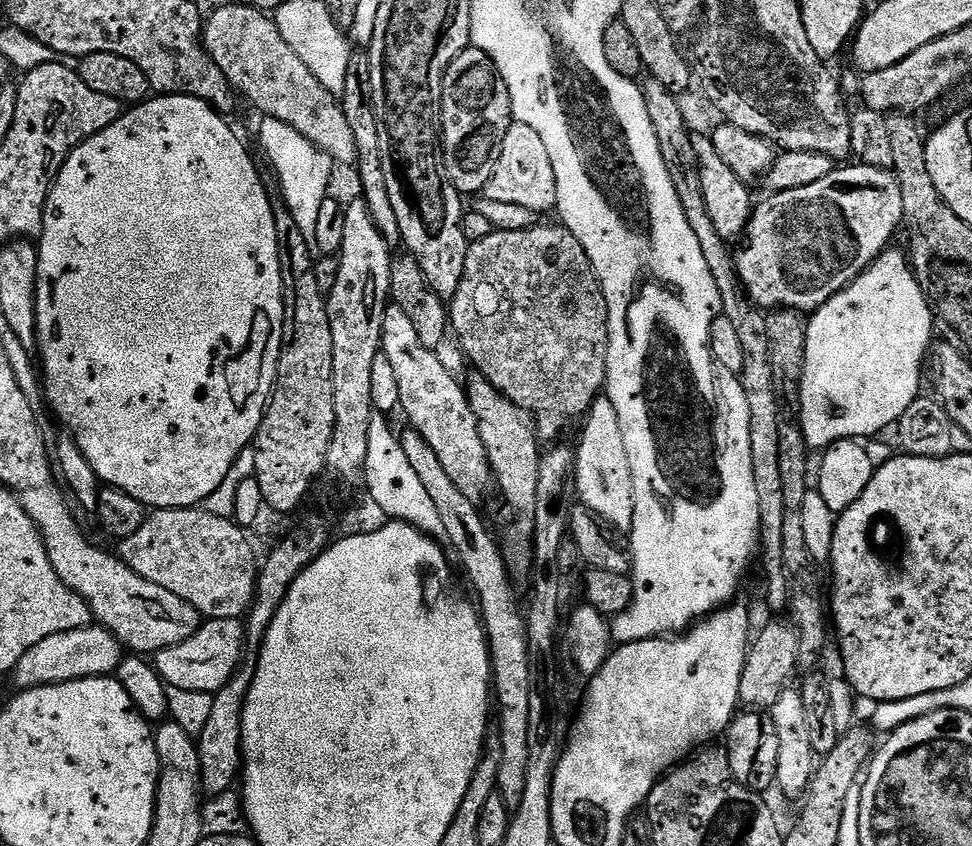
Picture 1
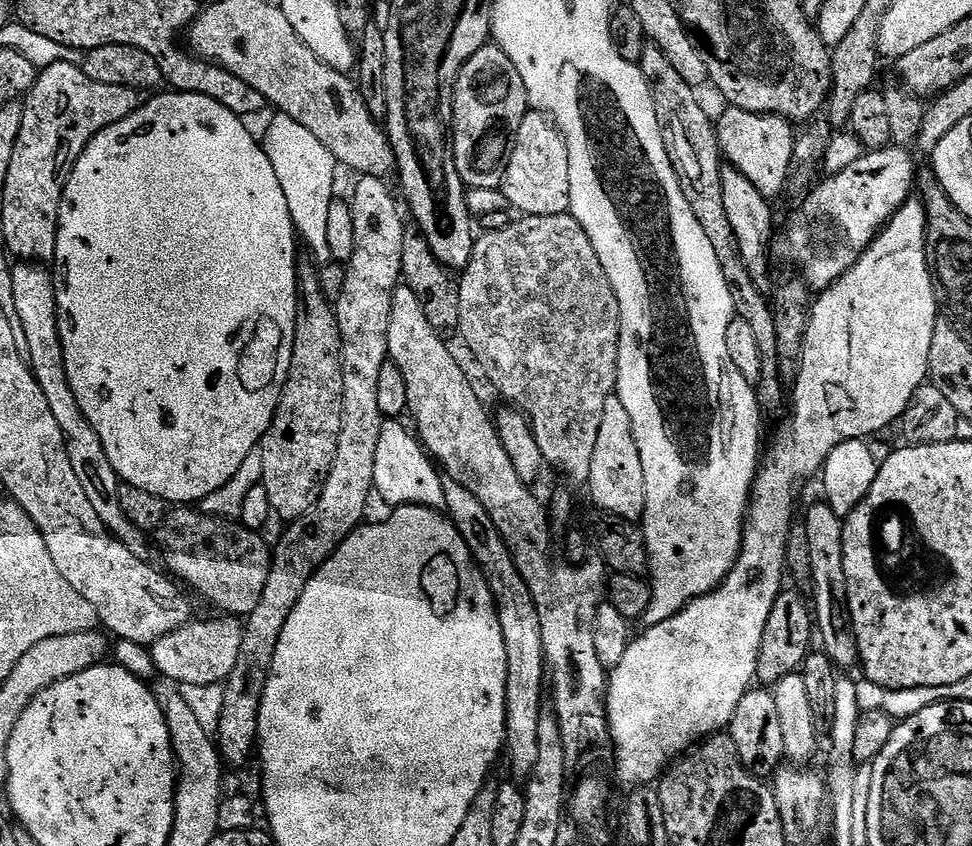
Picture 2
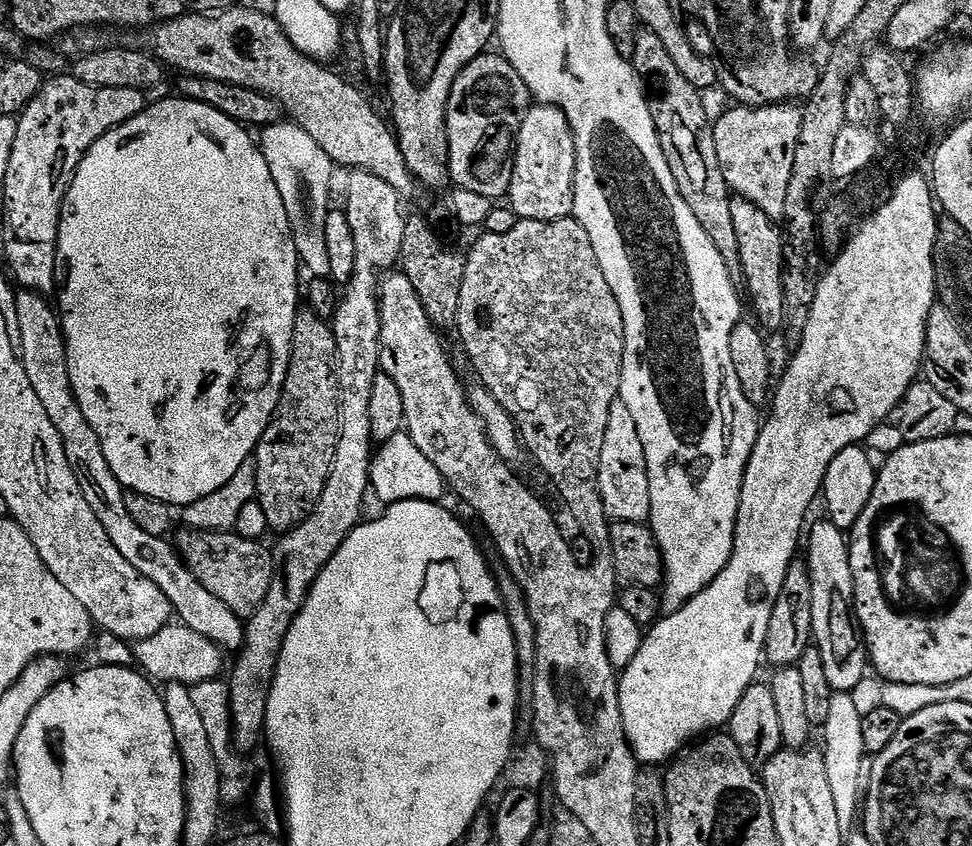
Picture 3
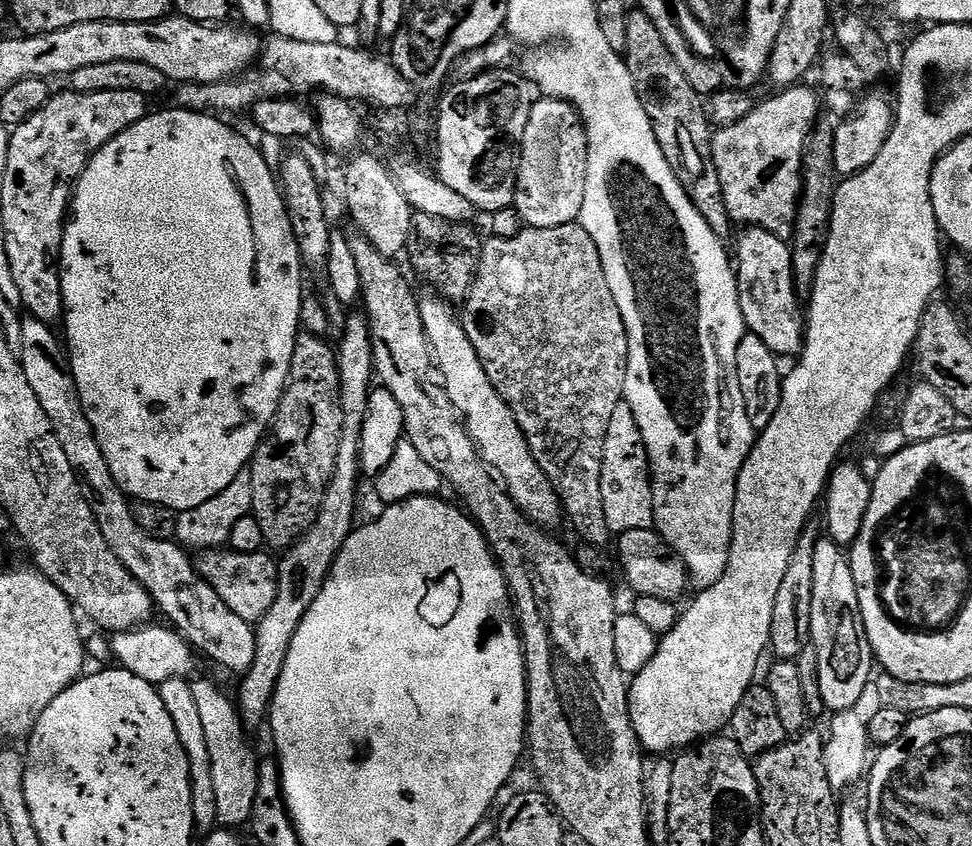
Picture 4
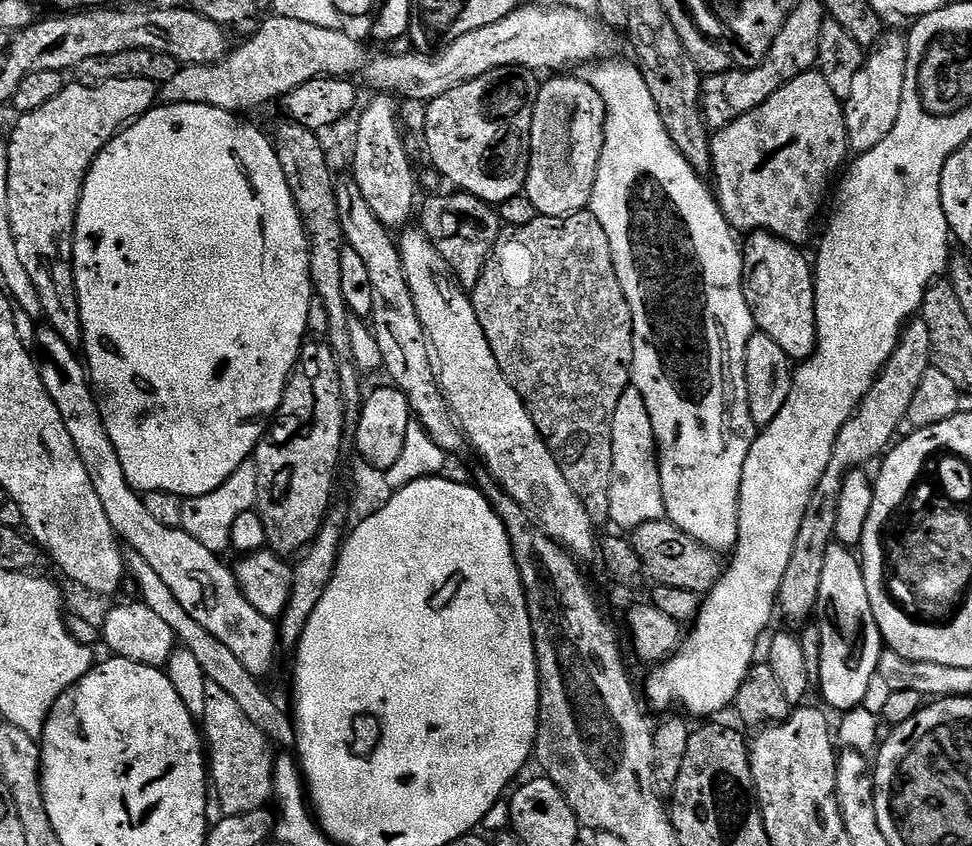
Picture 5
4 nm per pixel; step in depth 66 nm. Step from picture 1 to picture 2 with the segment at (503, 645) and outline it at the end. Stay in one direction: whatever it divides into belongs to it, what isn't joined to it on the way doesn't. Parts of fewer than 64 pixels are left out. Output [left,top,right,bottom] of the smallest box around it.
[443,482,546,782]

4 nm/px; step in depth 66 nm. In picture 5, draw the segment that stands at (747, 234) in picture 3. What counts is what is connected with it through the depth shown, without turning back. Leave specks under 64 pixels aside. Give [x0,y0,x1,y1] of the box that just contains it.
[742,238,816,362]

